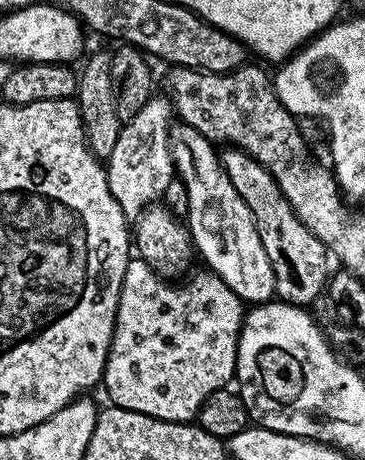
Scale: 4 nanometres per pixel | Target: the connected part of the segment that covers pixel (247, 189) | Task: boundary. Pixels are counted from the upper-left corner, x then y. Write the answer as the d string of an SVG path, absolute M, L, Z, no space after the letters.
M238 149L224 150L221 158L229 181L233 181L233 189L241 193L241 201L245 201L257 225L257 237L261 237L265 253L269 253L276 296L284 303L311 305L307 303L313 302L322 291L324 294L329 283L327 246L313 233L309 233L309 229L305 229L303 222L295 216L293 205L289 205L285 193L281 193L277 181L271 176L269 169L265 169L265 165Z

